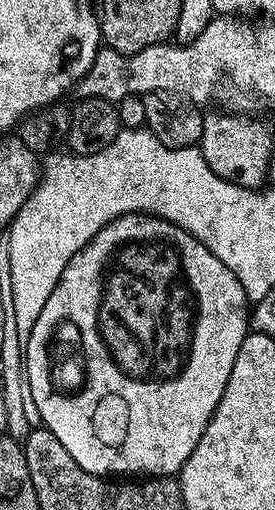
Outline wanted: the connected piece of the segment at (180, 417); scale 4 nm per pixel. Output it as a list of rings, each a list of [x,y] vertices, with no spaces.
[[[144,212],[125,214],[106,224],[86,246],[73,254],[73,258],[69,258],[69,266],[65,266],[61,282],[57,282],[53,294],[49,294],[37,323],[33,325],[33,334],[29,334],[25,341],[26,391],[30,403],[35,403],[43,419],[40,420],[42,427],[48,428],[57,442],[73,454],[73,462],[77,462],[81,470],[89,470],[89,474],[104,478],[174,477],[182,472],[185,462],[189,462],[189,454],[197,450],[197,442],[201,442],[201,434],[205,434],[205,426],[209,426],[217,410],[217,402],[221,402],[221,394],[225,394],[225,382],[229,382],[229,374],[233,374],[237,350],[241,350],[241,342],[248,331],[247,295],[245,290],[241,290],[241,282],[229,274],[229,266],[225,266],[221,258],[197,242],[193,234],[160,216],[147,216]]]

